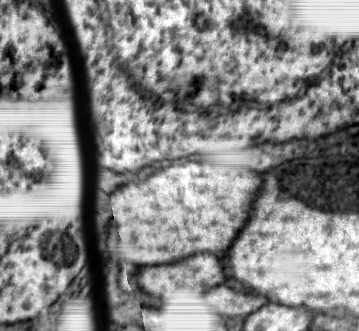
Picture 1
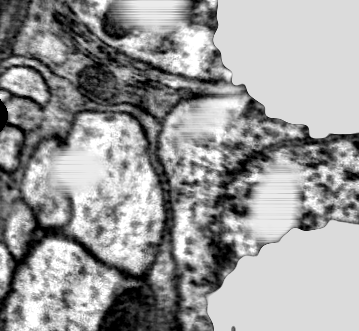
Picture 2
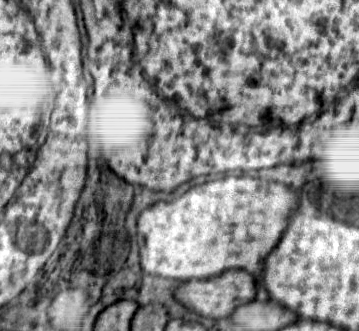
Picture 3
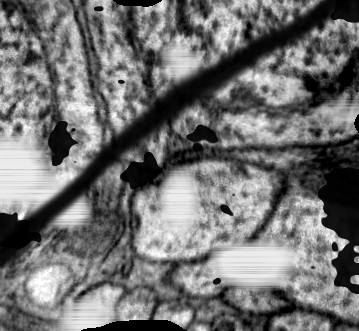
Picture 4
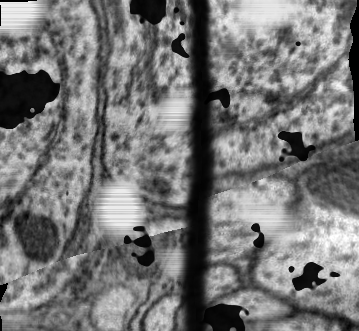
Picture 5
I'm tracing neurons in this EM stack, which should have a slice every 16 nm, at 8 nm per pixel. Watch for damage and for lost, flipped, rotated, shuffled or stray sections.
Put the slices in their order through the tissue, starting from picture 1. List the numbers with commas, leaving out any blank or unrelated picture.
1, 2, 3, 4, 5

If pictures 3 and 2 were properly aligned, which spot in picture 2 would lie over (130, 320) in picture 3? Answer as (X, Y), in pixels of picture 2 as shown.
(30, 98)

